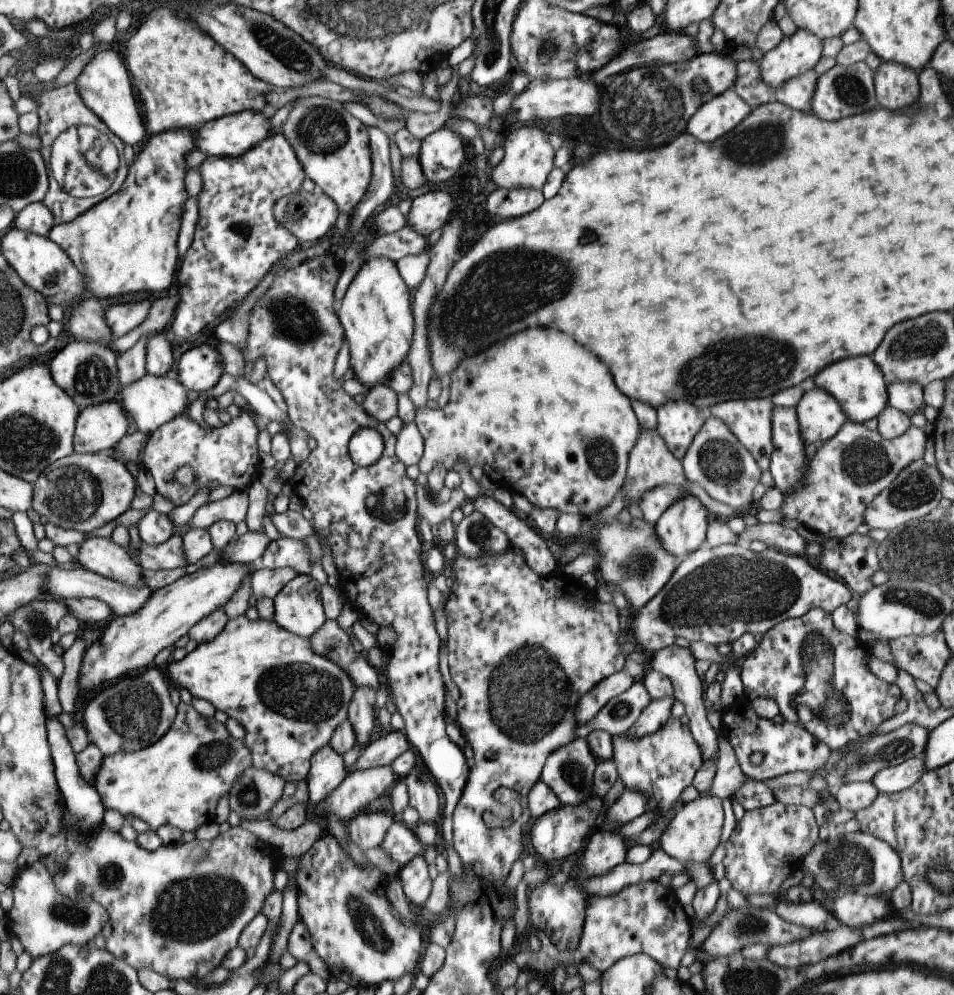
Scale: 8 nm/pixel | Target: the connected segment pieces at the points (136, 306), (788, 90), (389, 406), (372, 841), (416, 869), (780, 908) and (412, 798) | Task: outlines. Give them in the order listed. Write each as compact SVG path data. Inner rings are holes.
M149 301L123 304L122 302L108 305L105 315L111 338L116 340L135 330L148 317L151 303Z
M814 69L792 78L774 92L773 99L800 113L813 113L811 103L818 78L819 75Z
M381 383L369 390L363 405L360 406L363 406L365 414L373 420L386 423L392 417L397 416L398 398L392 388Z
M359 812L346 828L352 842L365 853L381 846L385 833L393 822L392 815L386 812Z
M417 855L402 866L397 878L402 882L407 901L423 908L432 889L432 881L423 856Z
M789 900L778 902L776 914L788 923L802 926L814 933L826 931L825 927L831 920L831 913L816 902L802 902L802 904L793 904Z
M413 770L403 780L407 784L409 805L418 811L420 822L426 823L431 820L433 823L437 820L436 817L440 814L440 794L438 794L434 782L430 780L430 776L428 776L426 772L417 772L416 770Z

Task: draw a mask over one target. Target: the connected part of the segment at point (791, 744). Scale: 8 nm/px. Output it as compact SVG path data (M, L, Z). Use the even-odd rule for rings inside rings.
M746 697L736 701L722 710L723 726L721 735L726 736L731 743L743 774L748 779L768 781L788 775L789 773L816 773L822 771L831 754L831 749L820 743L803 725L790 722L773 722L768 718L761 718L753 710L753 706ZM754 752L762 754L760 766L750 762Z

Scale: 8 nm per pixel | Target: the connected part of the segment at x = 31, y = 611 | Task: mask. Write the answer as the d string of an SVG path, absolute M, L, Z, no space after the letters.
M39 598L20 608L10 622L15 629L26 634L29 650L44 665L56 682L64 675L62 656L52 650L51 633L58 629L58 622L69 614L64 601Z

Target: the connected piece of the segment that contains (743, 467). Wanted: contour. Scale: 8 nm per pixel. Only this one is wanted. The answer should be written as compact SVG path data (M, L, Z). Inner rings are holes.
M709 414L681 462L686 479L700 484L716 502L727 504L742 514L755 508L752 492L761 482L760 468L722 420Z

